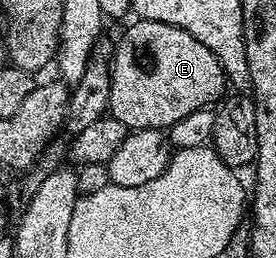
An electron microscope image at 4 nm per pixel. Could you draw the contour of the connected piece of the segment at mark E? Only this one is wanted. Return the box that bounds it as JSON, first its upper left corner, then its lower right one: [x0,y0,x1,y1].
[108,19,228,130]

